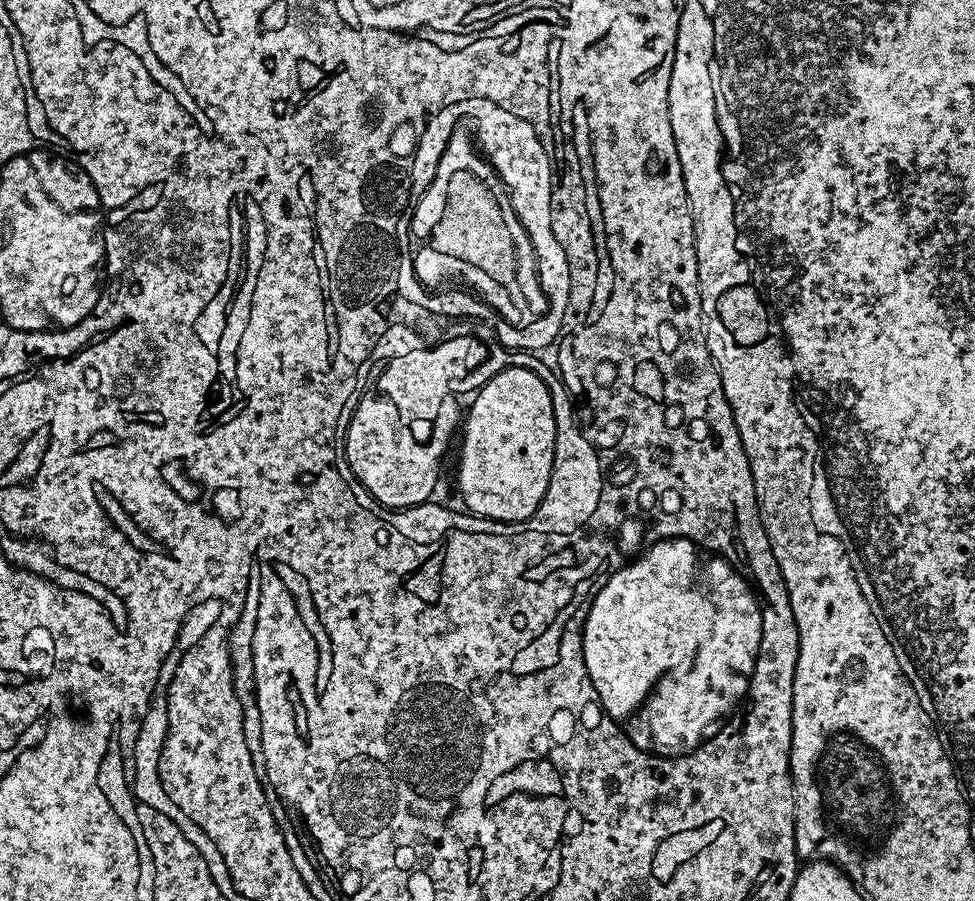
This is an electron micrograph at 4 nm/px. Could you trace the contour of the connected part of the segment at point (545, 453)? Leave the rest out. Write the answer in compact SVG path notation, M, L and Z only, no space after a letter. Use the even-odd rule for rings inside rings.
M517 366L502 369L490 378L471 398L472 409L467 409L467 419L462 425L464 453L460 456L460 488L464 491L463 507L469 513L513 523L525 520L538 510L550 482L552 459L555 450L554 406L548 387L539 371Z

